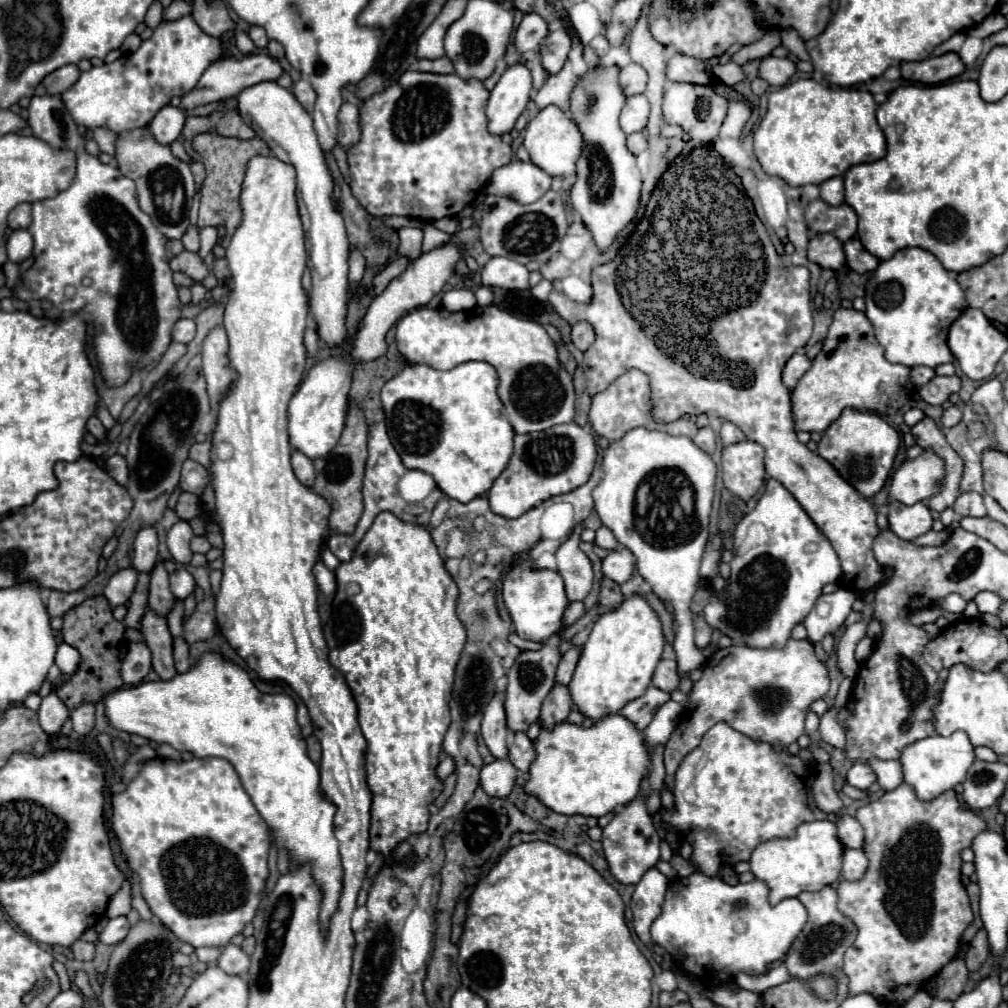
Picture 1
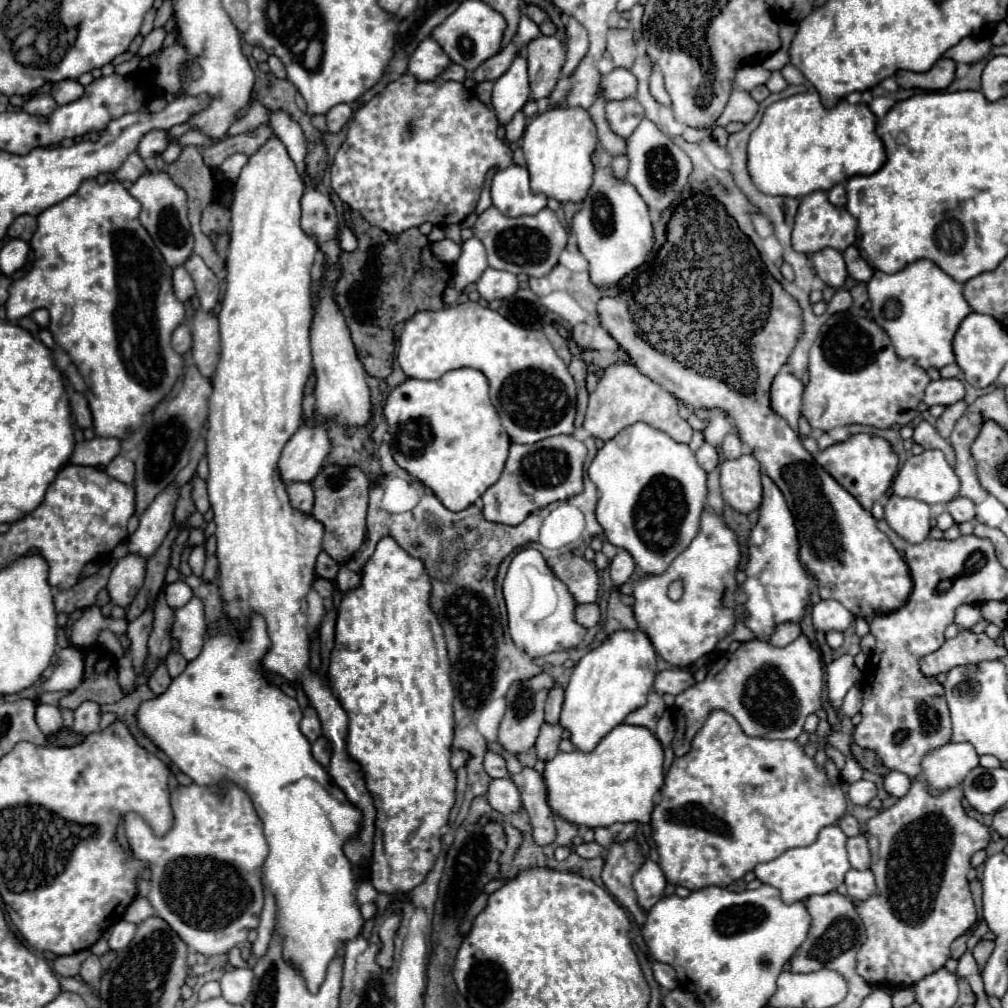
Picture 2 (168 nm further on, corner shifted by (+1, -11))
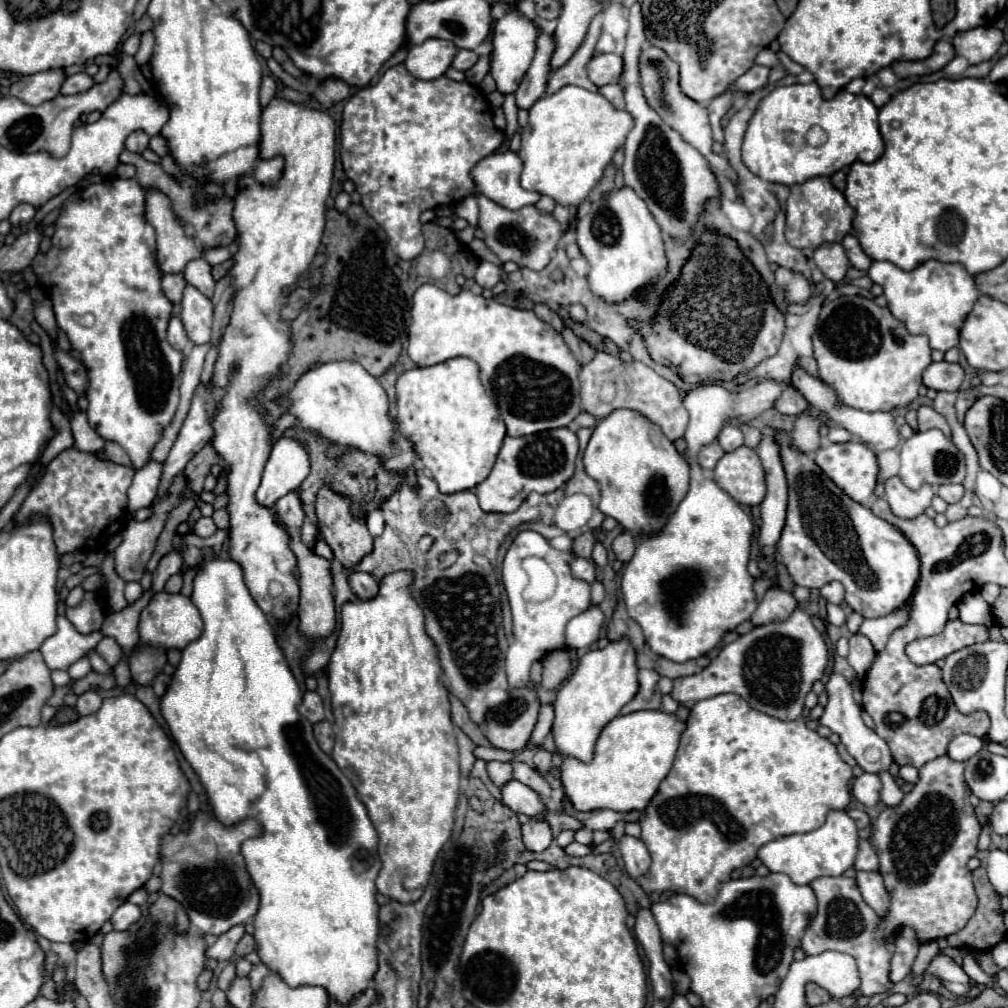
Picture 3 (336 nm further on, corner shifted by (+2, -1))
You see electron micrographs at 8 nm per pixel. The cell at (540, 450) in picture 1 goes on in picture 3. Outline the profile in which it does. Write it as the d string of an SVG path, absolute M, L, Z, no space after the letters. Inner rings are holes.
M570 428L544 430L544 434L530 434L522 438L506 436L502 450L490 476L474 488L484 512L516 512L530 492L548 494L558 490L572 478L578 456L578 436Z

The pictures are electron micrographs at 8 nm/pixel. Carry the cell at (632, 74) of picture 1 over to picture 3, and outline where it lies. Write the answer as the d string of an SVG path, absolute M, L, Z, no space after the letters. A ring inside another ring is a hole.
M598 54L588 64L588 78L596 86L606 86L620 82L620 70L624 70L624 60L618 54Z

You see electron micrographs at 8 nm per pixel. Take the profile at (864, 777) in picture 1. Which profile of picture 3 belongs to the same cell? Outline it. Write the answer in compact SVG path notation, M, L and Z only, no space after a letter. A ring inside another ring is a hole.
M864 772L862 776L854 778L854 784L852 784L852 794L858 802L862 802L864 806L874 806L878 802L878 796L880 796L880 778L878 774L870 774L870 772Z

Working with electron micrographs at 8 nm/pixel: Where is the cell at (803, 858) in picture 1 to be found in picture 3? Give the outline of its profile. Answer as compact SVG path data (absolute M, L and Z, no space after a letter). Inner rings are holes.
M832 810L818 830L776 838L758 850L758 858L770 872L788 874L796 884L810 884L812 880L822 876L844 874L844 870L854 866L856 852L858 852L858 828L854 820L844 810Z

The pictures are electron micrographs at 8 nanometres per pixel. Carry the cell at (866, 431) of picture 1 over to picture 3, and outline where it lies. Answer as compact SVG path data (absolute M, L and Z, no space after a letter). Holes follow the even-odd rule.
M844 442L844 444L822 444L816 450L816 464L822 468L822 472L838 486L842 488L852 500L858 504L868 504L878 478L878 462L874 450L868 450L864 442Z

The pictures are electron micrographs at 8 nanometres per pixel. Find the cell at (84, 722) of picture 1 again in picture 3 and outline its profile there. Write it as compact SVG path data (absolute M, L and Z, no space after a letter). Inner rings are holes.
M88 690L88 692L80 694L78 702L76 702L76 710L80 716L94 714L100 706L102 706L102 696L96 690Z

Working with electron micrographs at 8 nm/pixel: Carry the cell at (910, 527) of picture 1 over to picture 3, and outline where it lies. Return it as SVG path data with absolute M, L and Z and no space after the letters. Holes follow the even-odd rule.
M900 478L886 480L886 500L890 510L900 518L918 518L930 506L934 498L934 488L924 484L920 490L910 490Z

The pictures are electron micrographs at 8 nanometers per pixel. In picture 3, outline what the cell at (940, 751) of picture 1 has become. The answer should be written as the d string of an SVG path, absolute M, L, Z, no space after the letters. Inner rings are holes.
M960 734L960 736L952 738L952 742L948 744L946 754L956 762L966 762L974 754L978 754L982 746L984 746L982 738L978 738L974 734Z

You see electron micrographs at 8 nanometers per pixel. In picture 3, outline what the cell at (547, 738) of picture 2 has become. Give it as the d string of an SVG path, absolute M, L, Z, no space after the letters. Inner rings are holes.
M538 746L536 754L534 754L534 764L536 764L538 772L548 772L552 768L552 752L548 752L542 746Z

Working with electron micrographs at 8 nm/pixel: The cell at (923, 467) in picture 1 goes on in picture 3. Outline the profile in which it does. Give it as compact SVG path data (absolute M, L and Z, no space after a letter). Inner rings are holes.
M926 430L926 432L916 432L912 438L904 440L900 446L900 474L898 478L912 490L918 490L924 482L932 486L942 486L942 484L960 484L966 476L966 466L964 466L964 456L960 450L954 446L950 438L946 438L940 430Z

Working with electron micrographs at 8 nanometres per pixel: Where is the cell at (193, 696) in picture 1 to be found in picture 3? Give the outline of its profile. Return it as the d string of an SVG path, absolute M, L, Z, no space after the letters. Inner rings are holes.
M204 550L202 572L198 572L194 578L194 592L190 598L202 614L204 630L202 630L200 638L196 638L194 642L190 642L182 650L182 660L180 660L174 676L172 676L172 682L170 682L166 694L162 696L162 702L160 702L162 718L166 720L170 734L174 738L174 742L178 744L182 756L188 760L188 764L200 776L200 782L206 788L206 794L210 798L210 804L212 804L216 818L222 824L234 824L234 822L240 822L242 818L250 816L250 818L258 818L260 824L264 826L264 832L260 838L250 838L242 844L242 856L246 860L246 868L250 872L254 886L260 892L260 908L258 908L258 914L254 918L254 928L256 928L254 940L258 944L256 950L260 954L260 960L270 970L276 970L282 976L282 980L292 988L304 986L304 984L324 986L328 990L328 994L334 996L338 1002L342 1002L342 1004L350 1002L356 994L360 994L372 982L372 976L378 970L378 950L376 950L378 904L376 904L376 886L374 886L376 874L380 870L378 834L376 834L374 826L370 824L366 806L358 800L358 796L354 798L356 790L354 790L352 782L348 782L348 778L342 774L342 770L336 766L336 762L316 746L316 740L312 734L312 724L298 714L298 704L302 702L302 692L300 692L290 668L284 664L282 650L276 642L276 634L272 632L274 628L268 624L264 612L252 600L252 596L244 584L240 564L236 564L234 560L214 558L214 556L210 556L210 550Z

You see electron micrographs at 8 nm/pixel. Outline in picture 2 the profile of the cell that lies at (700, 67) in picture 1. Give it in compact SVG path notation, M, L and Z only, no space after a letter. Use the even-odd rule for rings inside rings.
M653 70L651 78L649 78L649 90L651 90L653 98L655 98L659 104L663 104L663 106L671 106L671 98L669 98L665 86L663 86L663 76L661 76L659 70Z

